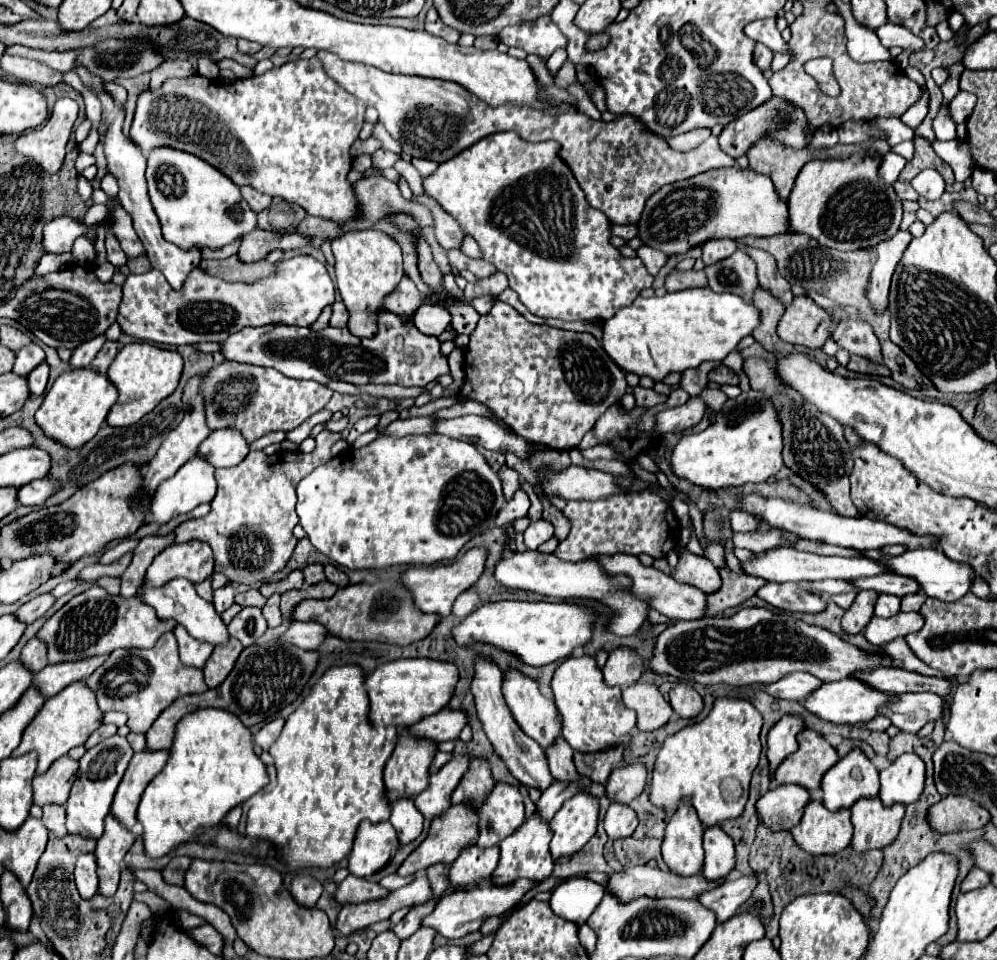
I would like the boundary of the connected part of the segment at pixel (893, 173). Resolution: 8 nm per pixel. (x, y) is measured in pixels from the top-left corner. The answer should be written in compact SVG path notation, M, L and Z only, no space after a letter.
M888 151L888 153L882 157L882 161L880 161L880 177L882 177L884 181L888 181L888 183L894 183L894 181L898 179L900 171L904 169L904 165L906 165L906 159L904 159L904 157Z

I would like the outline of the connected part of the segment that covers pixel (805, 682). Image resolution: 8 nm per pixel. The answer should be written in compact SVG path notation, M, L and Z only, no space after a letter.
M788 673L780 681L764 685L762 689L766 693L772 693L772 697L778 697L778 699L804 701L810 693L820 689L822 683L824 681L820 681L818 677L812 677L810 673Z

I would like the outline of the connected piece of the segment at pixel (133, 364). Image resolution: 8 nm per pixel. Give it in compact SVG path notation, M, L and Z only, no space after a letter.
M134 341L126 343L116 359L112 361L108 369L108 379L118 387L118 401L112 405L108 413L108 425L112 427L128 427L136 421L140 421L146 413L150 413L162 399L172 395L178 387L178 381L182 377L184 359L178 351L162 349L150 341Z

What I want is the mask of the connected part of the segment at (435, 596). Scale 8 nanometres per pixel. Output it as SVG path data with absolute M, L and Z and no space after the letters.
M474 547L474 549L468 549L460 559L452 561L450 565L412 567L412 569L402 573L400 581L412 593L412 599L422 613L434 613L434 615L444 617L450 613L454 599L480 579L482 571L484 571L484 561L486 561L486 549Z

